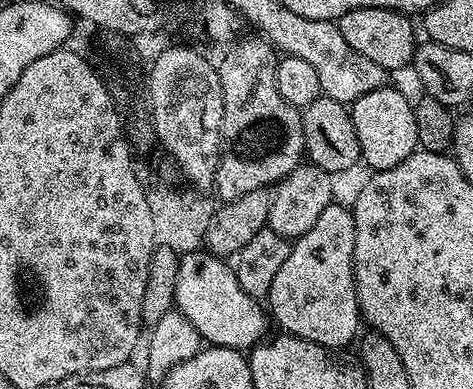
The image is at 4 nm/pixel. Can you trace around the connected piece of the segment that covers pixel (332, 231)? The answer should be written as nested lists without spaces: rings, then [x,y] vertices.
[[[333,201],[326,209],[322,209],[322,217],[318,217],[318,221],[314,221],[311,229],[306,229],[306,233],[302,233],[300,239],[292,243],[290,249],[290,257],[286,257],[286,262],[282,265],[282,269],[278,269],[278,273],[274,273],[274,281],[270,285],[268,294],[266,296],[266,307],[270,312],[271,318],[280,326],[281,332],[296,335],[299,339],[305,339],[311,343],[317,343],[329,349],[340,349],[336,347],[344,347],[348,342],[357,338],[358,332],[362,327],[362,320],[360,317],[360,306],[358,305],[358,297],[356,296],[356,278],[354,277],[354,217],[351,210],[347,206],[343,207],[340,201]]]

